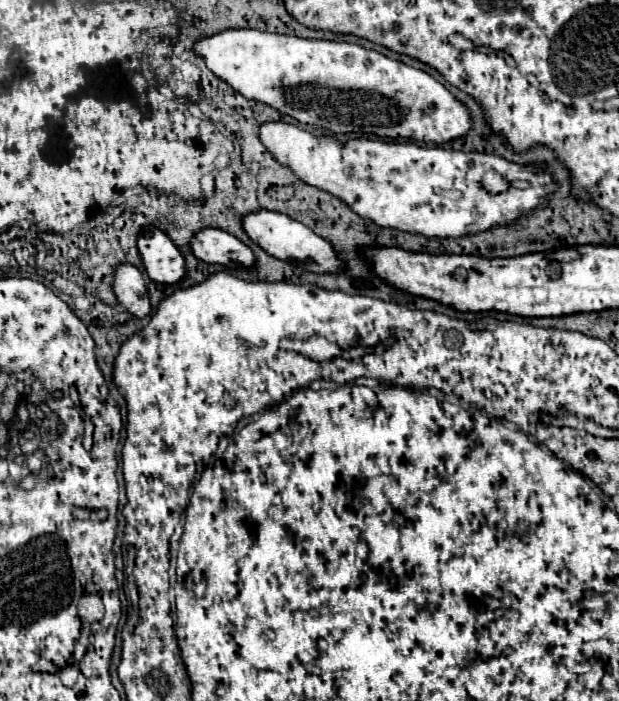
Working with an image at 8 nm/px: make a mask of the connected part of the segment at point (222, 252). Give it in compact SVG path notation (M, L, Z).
M218 228L200 230L190 246L194 256L208 264L222 264L228 268L238 264L242 264L242 268L252 268L256 264L254 252L244 242Z

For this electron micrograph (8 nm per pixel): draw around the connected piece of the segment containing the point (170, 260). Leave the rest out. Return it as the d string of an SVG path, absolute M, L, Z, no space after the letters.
M154 226L142 228L138 250L148 276L160 284L176 284L186 276L186 264L174 242Z

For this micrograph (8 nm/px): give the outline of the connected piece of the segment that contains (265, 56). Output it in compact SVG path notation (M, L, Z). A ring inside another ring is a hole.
M226 30L220 32L216 36L210 38L202 38L200 42L194 44L194 52L204 56L206 66L222 80L226 80L234 90L238 90L242 96L250 98L250 100L258 100L264 102L276 110L280 110L282 114L288 114L292 118L296 118L302 124L312 124L312 126L324 126L332 132L366 132L366 134L376 134L380 138L408 138L414 142L434 142L434 144L444 144L456 138L464 138L472 126L472 118L470 118L470 110L448 90L444 88L438 80L434 80L430 74L426 74L424 70L406 66L404 62L392 60L376 50L366 50L358 44L348 44L348 42L332 42L332 40L304 40L304 38L296 38L296 36L286 36L286 34L270 34L270 32L262 32L262 30ZM288 90L294 90L292 96L288 96Z

